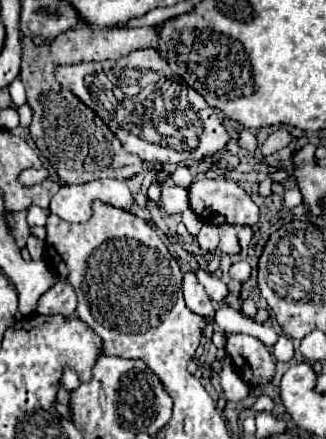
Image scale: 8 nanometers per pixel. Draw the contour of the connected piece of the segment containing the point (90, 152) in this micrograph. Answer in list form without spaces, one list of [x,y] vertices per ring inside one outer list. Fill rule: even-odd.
[[[83,28],[83,30],[71,30],[71,34],[63,34],[63,38],[59,38],[59,42],[51,42],[51,46],[39,46],[39,50],[35,50],[35,46],[31,46],[31,42],[23,42],[23,64],[21,64],[21,78],[23,84],[27,88],[27,102],[33,108],[33,122],[29,126],[31,136],[37,144],[37,148],[41,150],[41,154],[49,160],[49,164],[55,168],[57,176],[59,176],[59,184],[61,186],[69,186],[69,184],[79,184],[79,182],[89,182],[91,178],[119,178],[119,180],[127,180],[133,178],[135,174],[139,174],[143,170],[143,160],[139,156],[127,154],[121,146],[119,140],[107,132],[105,126],[91,126],[91,114],[75,114],[73,112],[93,112],[87,106],[83,106],[83,102],[79,102],[79,98],[75,98],[71,92],[63,90],[63,86],[59,86],[59,82],[55,82],[53,70],[57,64],[71,64],[71,62],[89,62],[89,60],[103,60],[103,58],[121,58],[123,54],[129,54],[131,50],[139,50],[143,46],[157,46],[157,34],[153,28]]]

